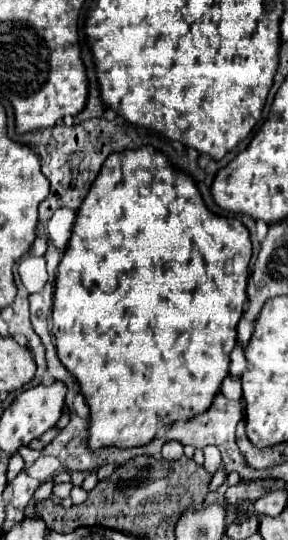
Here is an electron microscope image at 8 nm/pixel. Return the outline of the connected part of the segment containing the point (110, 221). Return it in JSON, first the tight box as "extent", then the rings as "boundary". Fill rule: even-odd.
{"extent":[52,146,252,450],"boundary":[[[142,146],[136,150],[124,150],[120,154],[110,154],[94,180],[90,192],[86,194],[82,206],[78,208],[76,222],[72,228],[72,236],[68,240],[66,252],[58,264],[58,278],[56,278],[56,290],[54,290],[54,310],[52,310],[52,334],[56,340],[56,352],[60,362],[68,368],[68,372],[82,384],[82,394],[86,396],[86,402],[90,406],[90,436],[88,446],[92,450],[102,446],[142,446],[148,444],[156,430],[164,424],[170,424],[174,420],[188,420],[194,418],[206,408],[210,408],[214,396],[218,394],[222,380],[228,376],[230,366],[230,352],[236,346],[236,326],[242,316],[242,306],[246,300],[246,284],[248,284],[248,262],[252,254],[252,242],[250,232],[242,222],[230,222],[228,218],[218,218],[212,214],[192,176],[184,174],[182,170],[174,168],[170,164],[170,158],[152,146]],[[232,260],[234,272],[226,274],[224,264]]]}

